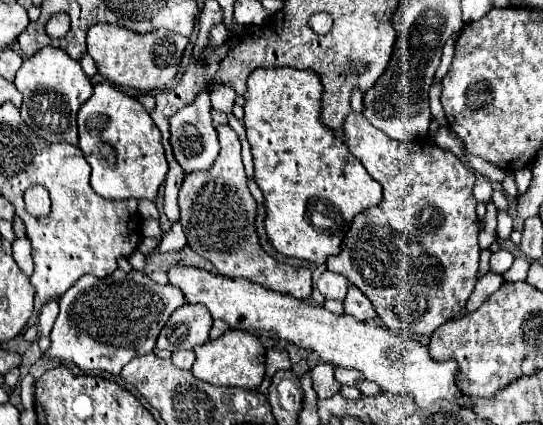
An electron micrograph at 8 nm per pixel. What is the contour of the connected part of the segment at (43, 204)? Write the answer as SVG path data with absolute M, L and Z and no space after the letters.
M32 185L24 193L24 203L26 203L26 211L34 217L46 217L50 213L50 197L42 185Z

